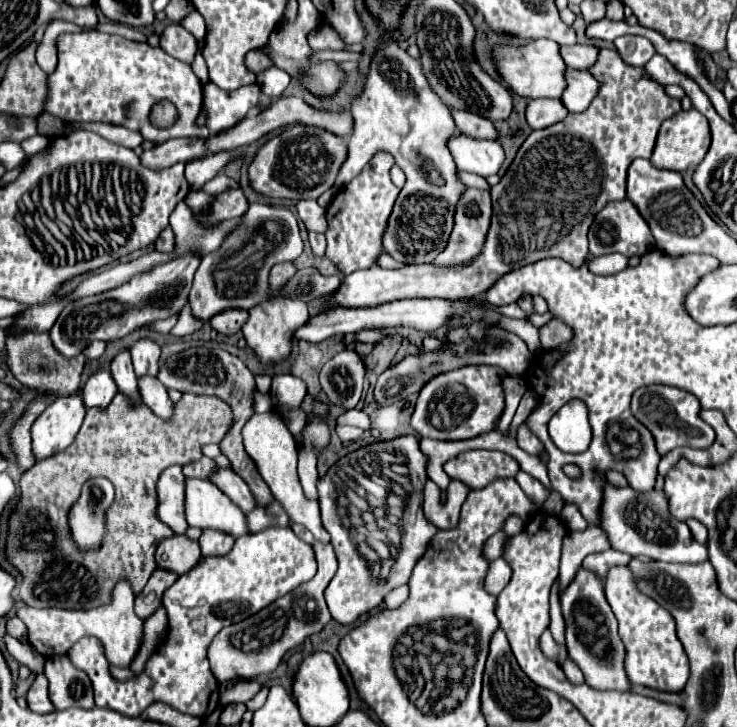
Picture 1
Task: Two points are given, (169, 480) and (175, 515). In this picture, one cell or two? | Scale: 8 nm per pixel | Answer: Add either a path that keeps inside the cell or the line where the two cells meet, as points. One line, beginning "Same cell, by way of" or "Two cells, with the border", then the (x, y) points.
Same cell, by way of (171, 498)

